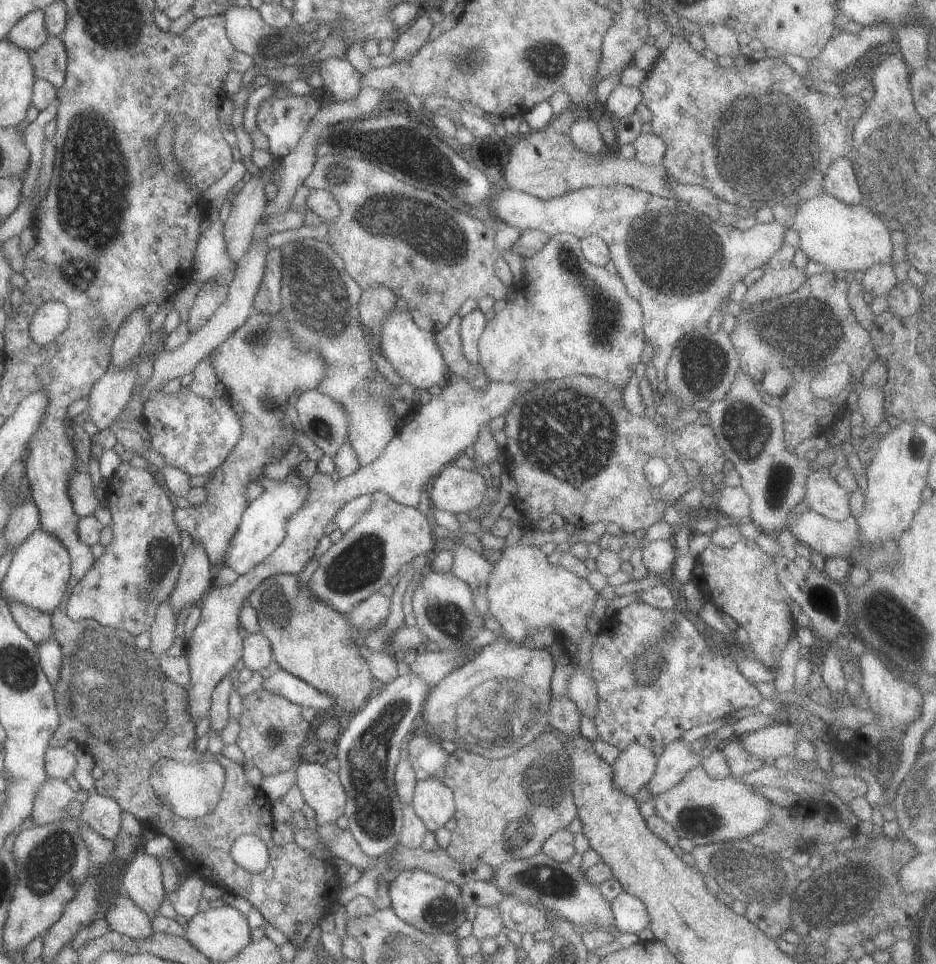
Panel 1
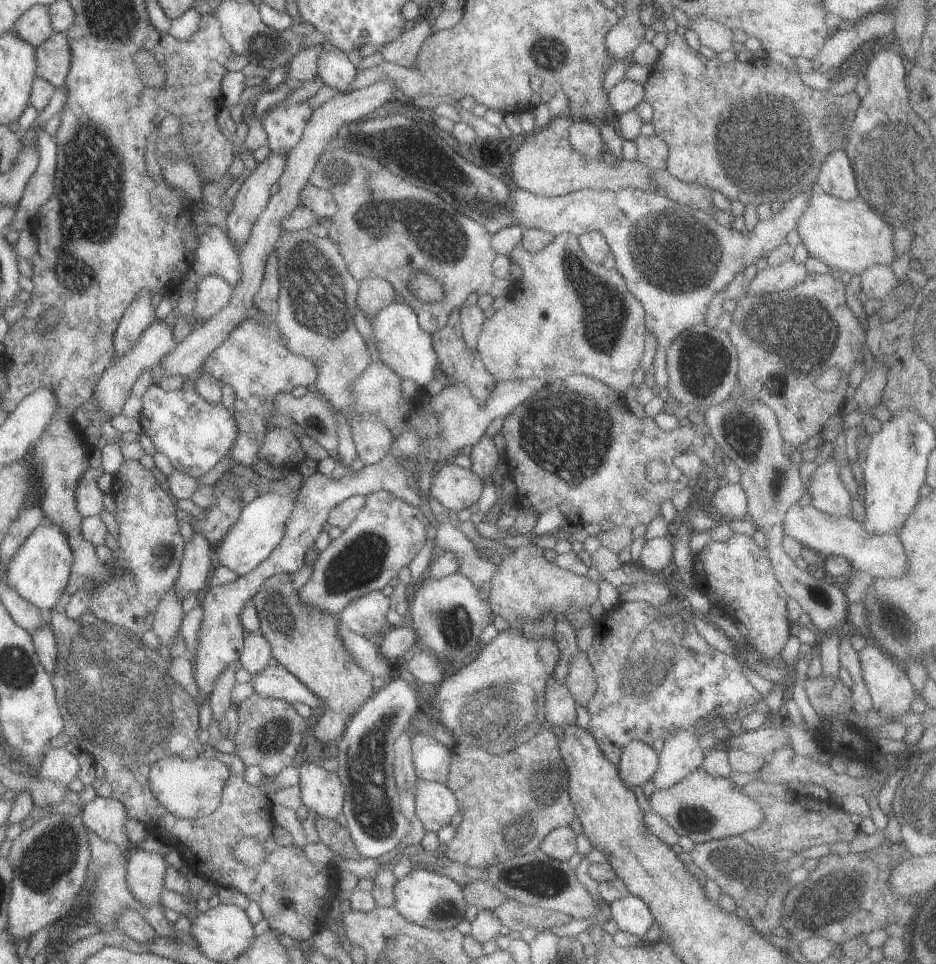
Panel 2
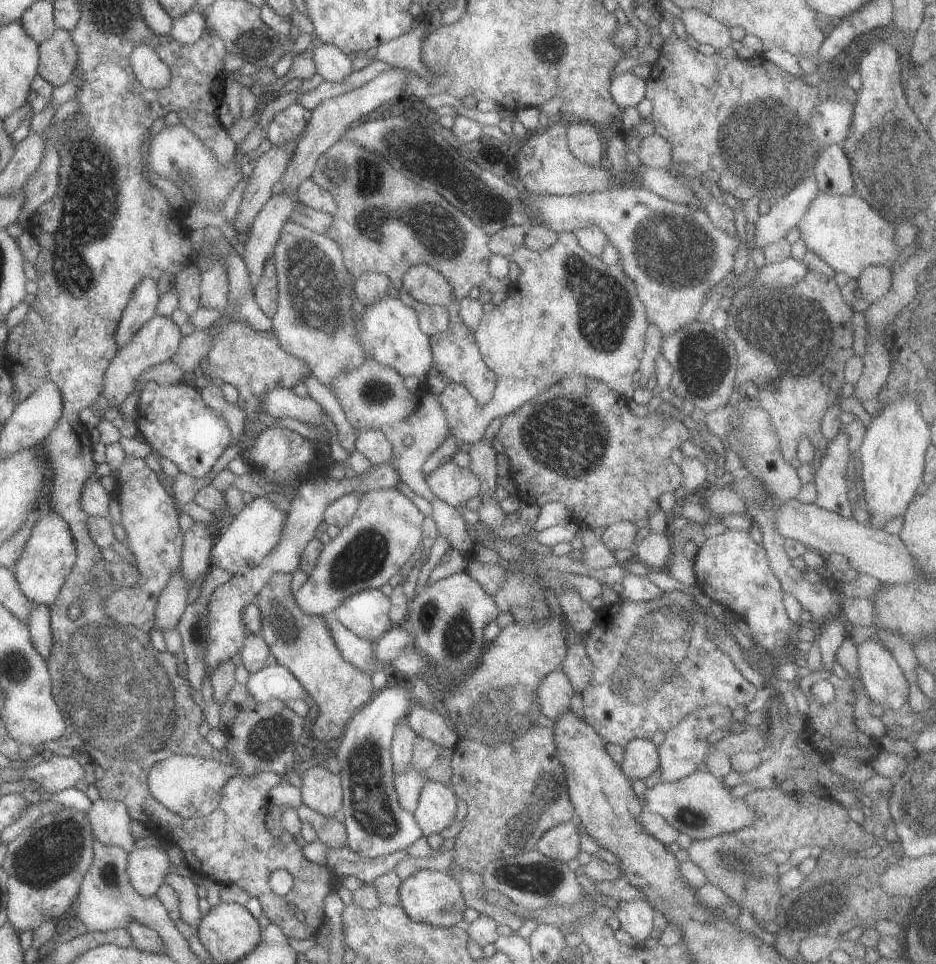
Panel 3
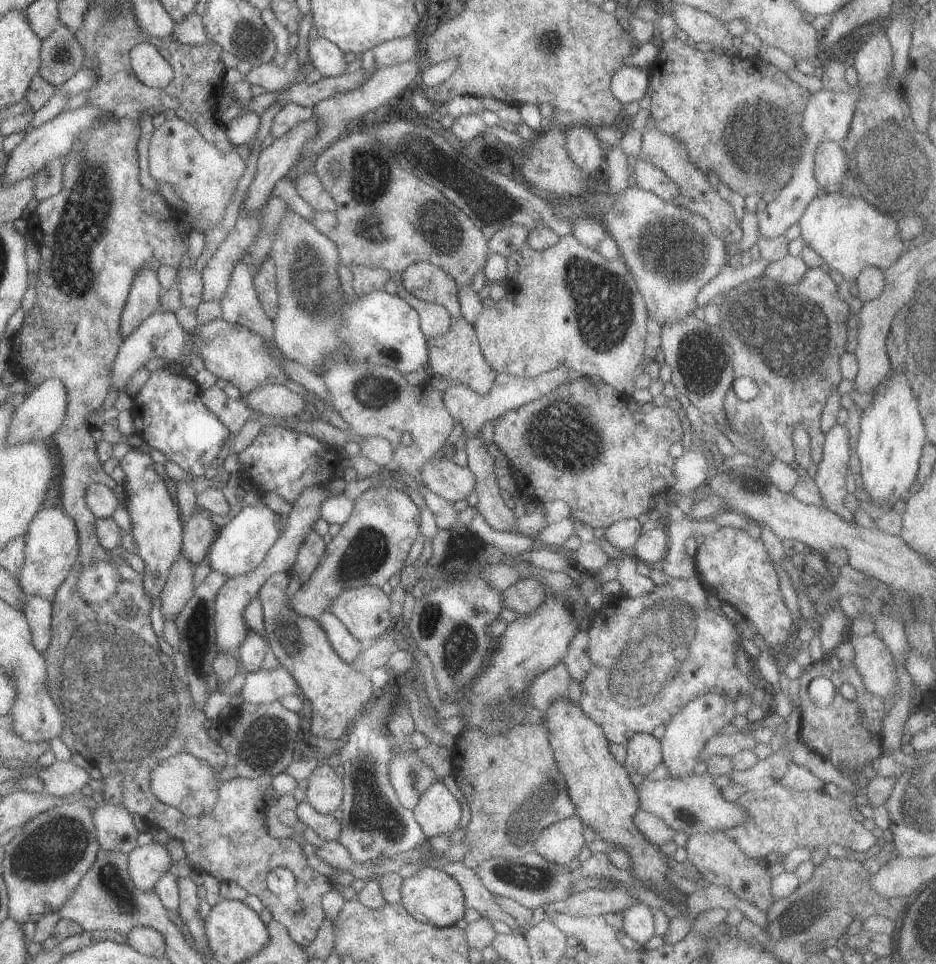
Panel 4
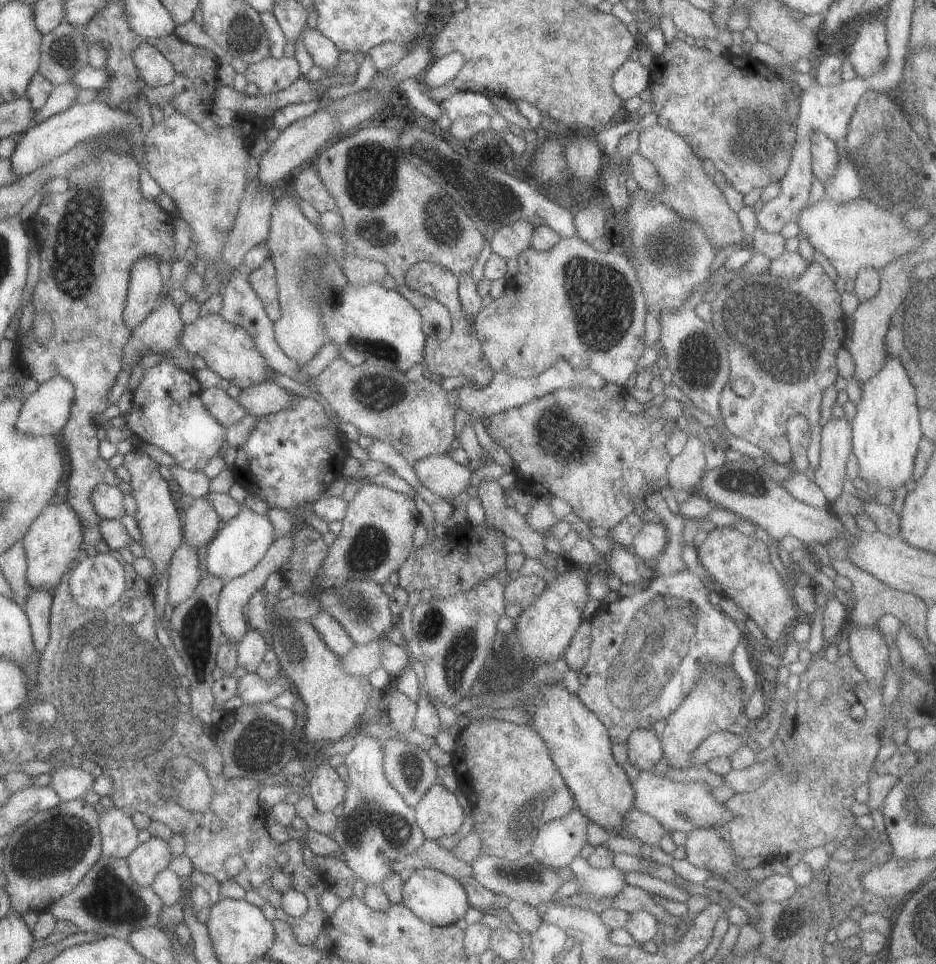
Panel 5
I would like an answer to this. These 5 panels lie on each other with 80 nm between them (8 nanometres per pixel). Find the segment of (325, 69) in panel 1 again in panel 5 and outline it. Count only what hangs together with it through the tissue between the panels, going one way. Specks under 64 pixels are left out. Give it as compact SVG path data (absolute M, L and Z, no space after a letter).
M305 27L300 33L312 64L321 70L332 71L342 57L341 51L316 29Z

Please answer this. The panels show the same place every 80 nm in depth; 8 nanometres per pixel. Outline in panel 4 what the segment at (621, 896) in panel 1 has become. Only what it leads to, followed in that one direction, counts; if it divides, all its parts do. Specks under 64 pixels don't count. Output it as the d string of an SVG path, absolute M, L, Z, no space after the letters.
M640 902L631 904L629 908L620 912L623 918L622 931L640 947L646 947L648 941L654 936L654 912L655 909Z

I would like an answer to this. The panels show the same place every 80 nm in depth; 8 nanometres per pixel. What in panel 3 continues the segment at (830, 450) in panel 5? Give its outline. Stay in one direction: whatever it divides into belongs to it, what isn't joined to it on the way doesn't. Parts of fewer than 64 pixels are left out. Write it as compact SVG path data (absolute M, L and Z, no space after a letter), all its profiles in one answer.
M842 428L837 431L830 441L826 440L825 451L821 456L817 470L814 472L815 474L813 474L813 486L815 486L817 494L812 504L843 518L852 518L852 507L847 500L846 493L848 490L844 478L846 466L852 455L846 446L847 442L848 438Z

